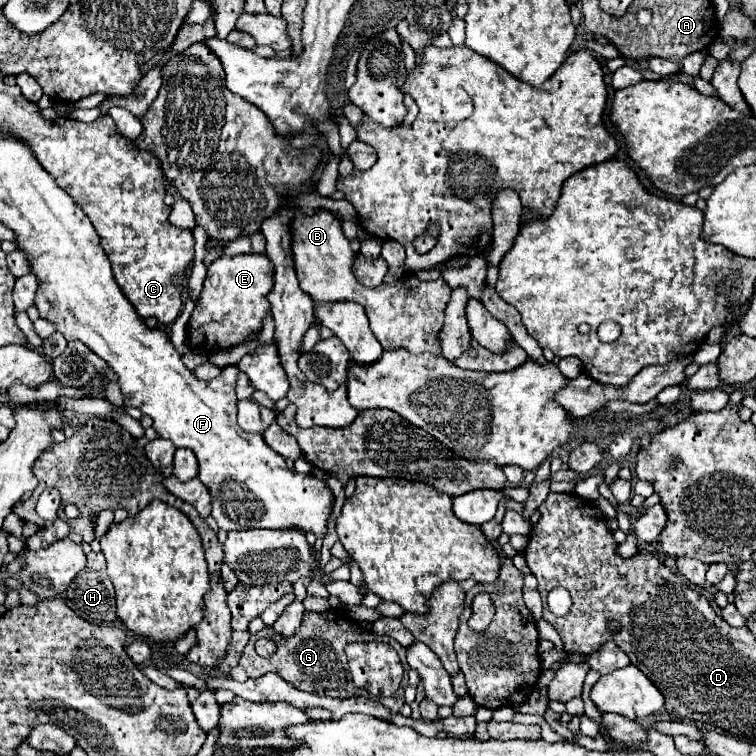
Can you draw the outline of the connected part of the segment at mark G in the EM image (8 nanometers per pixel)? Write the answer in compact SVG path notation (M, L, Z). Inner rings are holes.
M327 610L327 612L305 612L303 614L303 624L299 630L289 636L275 636L269 626L259 630L257 634L251 634L249 644L245 646L241 654L239 666L247 672L249 678L259 678L267 672L279 674L283 680L293 684L297 690L319 694L319 696L333 696L333 698L351 698L351 696L361 696L363 692L353 686L353 680L349 680L349 666L347 666L347 656L345 656L345 646L351 642L367 642L367 640L379 640L381 636L369 634L361 630L355 622L351 622L345 612L341 610ZM259 638L269 638L277 644L277 650L273 656L263 658L255 652L255 642Z

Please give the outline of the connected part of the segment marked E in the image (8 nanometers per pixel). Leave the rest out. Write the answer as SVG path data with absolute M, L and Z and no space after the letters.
M241 254L217 258L203 282L199 302L187 324L187 344L201 352L211 354L215 350L229 350L249 336L255 336L263 320L271 314L267 294L273 286L273 264L263 254Z

